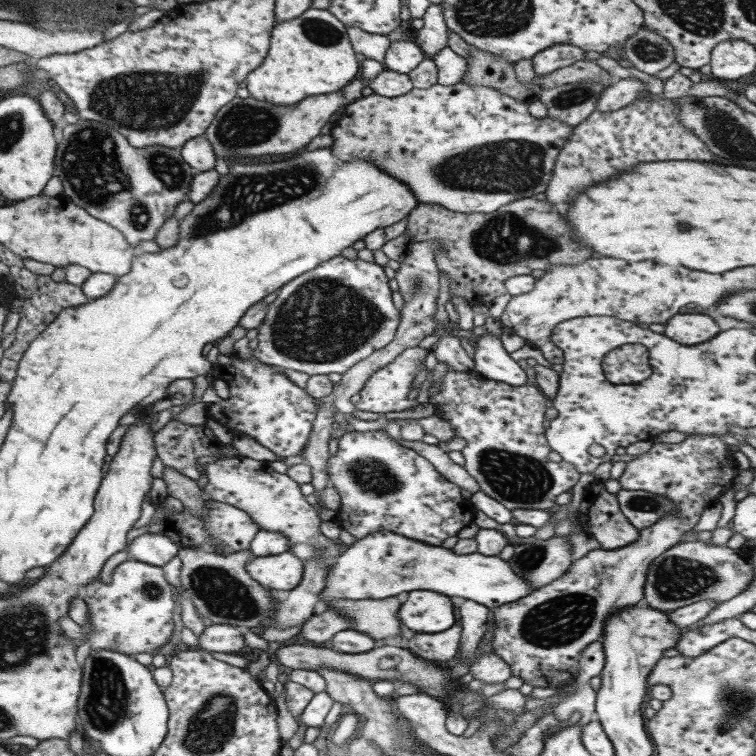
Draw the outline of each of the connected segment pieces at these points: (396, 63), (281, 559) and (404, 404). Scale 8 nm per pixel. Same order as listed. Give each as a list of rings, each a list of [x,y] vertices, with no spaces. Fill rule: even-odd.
[[[400,40],[394,41],[388,48],[382,65],[398,74],[408,74],[425,58],[428,58],[427,55],[422,52],[422,48],[414,40],[408,40],[408,42]]]
[[[286,551],[277,555],[252,557],[245,570],[268,590],[291,591],[302,580],[304,562],[292,551]]]
[[[419,347],[404,350],[391,364],[372,373],[372,377],[364,384],[359,395],[354,396],[350,401],[358,410],[376,412],[382,416],[388,412],[404,412],[404,410],[415,407],[416,402],[410,399],[414,378],[420,372],[420,365],[425,362],[430,351]]]

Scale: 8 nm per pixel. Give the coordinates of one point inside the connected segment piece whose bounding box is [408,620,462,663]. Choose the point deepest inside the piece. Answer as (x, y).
(443, 646)

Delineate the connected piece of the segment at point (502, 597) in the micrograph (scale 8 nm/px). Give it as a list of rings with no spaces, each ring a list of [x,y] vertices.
[[[378,530],[374,534],[358,538],[354,544],[344,548],[336,563],[332,565],[332,569],[325,575],[325,590],[320,595],[318,606],[319,609],[324,609],[328,602],[336,599],[383,600],[390,596],[398,597],[396,594],[400,594],[400,597],[403,598],[404,592],[409,593],[414,590],[430,590],[450,598],[464,598],[491,609],[532,595],[534,587],[528,583],[528,579],[518,575],[507,560],[503,560],[499,556],[484,556],[480,552],[456,554],[453,549],[432,546],[432,544],[426,544],[420,540],[412,540],[412,538],[394,534],[393,531]]]

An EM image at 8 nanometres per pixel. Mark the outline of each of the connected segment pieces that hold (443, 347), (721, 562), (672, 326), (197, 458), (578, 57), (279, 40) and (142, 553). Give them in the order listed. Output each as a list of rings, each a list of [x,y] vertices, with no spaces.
[[[445,328],[439,329],[435,334],[441,335],[432,349],[438,363],[449,367],[450,372],[475,371],[473,359],[468,356],[464,348],[464,340],[449,336]]]
[[[690,539],[676,543],[650,564],[644,584],[644,605],[666,613],[696,602],[711,601],[720,605],[745,592],[752,580],[754,563],[750,553]]]
[[[678,313],[665,324],[664,335],[680,345],[698,345],[712,339],[721,329],[713,313]]]
[[[173,419],[154,434],[154,445],[156,445],[157,456],[164,467],[176,470],[194,480],[200,477],[197,465],[205,460],[217,458],[216,454],[224,446],[214,437],[214,433],[207,425],[195,426]]]
[[[554,44],[533,56],[534,72],[537,76],[548,76],[560,68],[586,60],[586,52],[572,44]]]
[[[310,7],[294,20],[275,24],[271,40],[266,60],[246,78],[247,89],[256,100],[294,106],[308,96],[340,90],[356,79],[360,70],[346,27],[328,9]]]
[[[150,532],[134,538],[126,548],[128,558],[160,567],[172,560],[178,554],[179,549],[180,547],[167,536]]]

